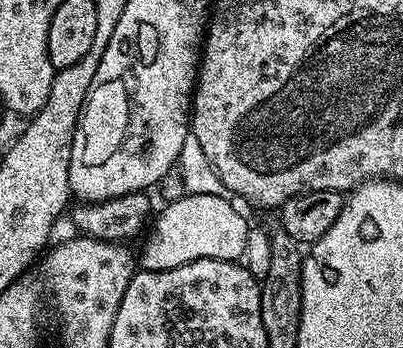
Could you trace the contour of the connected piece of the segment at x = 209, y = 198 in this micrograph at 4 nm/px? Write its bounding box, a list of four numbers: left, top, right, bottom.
[137,193,251,271]

